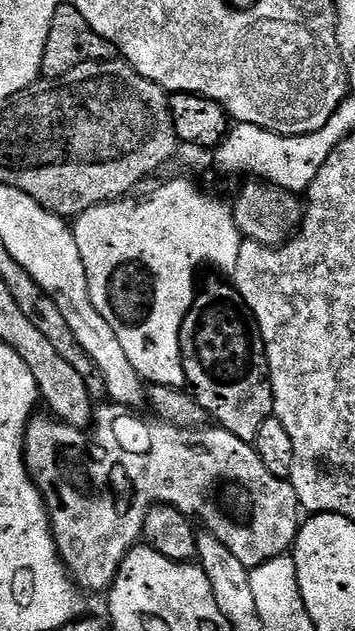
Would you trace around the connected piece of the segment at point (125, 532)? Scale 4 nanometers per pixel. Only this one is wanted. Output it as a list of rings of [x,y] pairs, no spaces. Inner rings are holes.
[[[109,403],[107,407],[95,409],[94,423],[90,430],[72,428],[69,424],[61,424],[55,418],[47,418],[48,420],[33,418],[28,421],[28,429],[24,432],[24,462],[28,466],[28,474],[36,483],[36,489],[40,491],[40,497],[44,499],[44,504],[48,507],[48,521],[52,524],[52,536],[56,539],[56,548],[60,552],[60,559],[63,560],[65,568],[68,569],[72,579],[81,589],[87,590],[89,593],[91,593],[90,591],[103,593],[112,587],[114,578],[120,569],[120,563],[126,558],[130,549],[137,547],[138,541],[143,537],[146,514],[155,504],[174,506],[182,514],[199,522],[203,531],[218,538],[218,542],[222,542],[222,546],[226,546],[226,550],[230,550],[230,554],[234,554],[234,558],[238,558],[238,562],[242,562],[242,566],[246,566],[249,570],[262,566],[262,562],[270,562],[270,558],[287,556],[291,553],[302,523],[300,499],[291,482],[283,476],[270,474],[270,470],[266,470],[266,466],[262,466],[262,458],[258,458],[252,444],[242,442],[242,438],[234,438],[234,434],[230,434],[219,426],[175,428],[169,424],[162,424],[155,418],[143,420],[142,417],[136,416],[140,414],[133,414],[126,410],[122,404]]]

